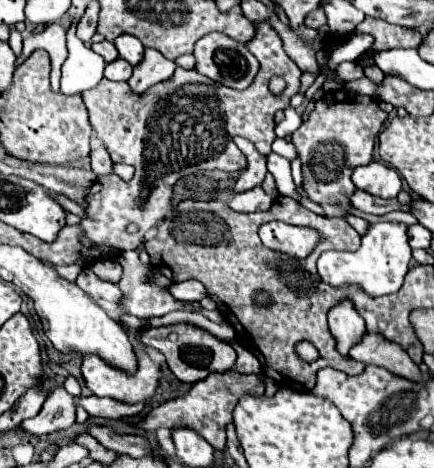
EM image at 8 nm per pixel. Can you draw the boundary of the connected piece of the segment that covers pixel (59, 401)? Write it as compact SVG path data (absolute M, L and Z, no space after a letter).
M56 386L48 394L42 410L34 418L22 422L22 428L34 436L66 430L76 422L74 410L74 398L64 390L64 386Z

